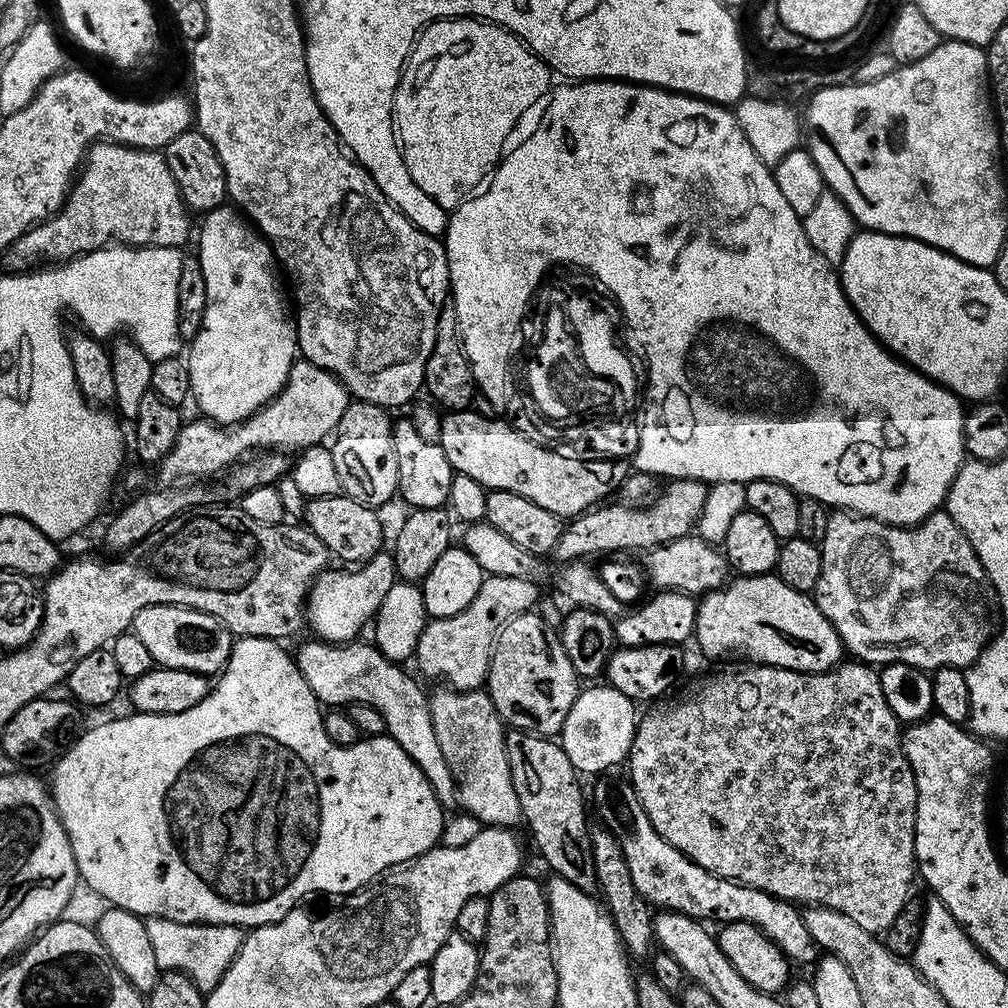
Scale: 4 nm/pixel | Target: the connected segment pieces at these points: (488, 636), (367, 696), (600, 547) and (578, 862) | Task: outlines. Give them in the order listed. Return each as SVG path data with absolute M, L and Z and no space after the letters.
M485 575L478 594L474 594L474 602L466 606L466 610L458 610L450 618L429 619L422 630L422 638L418 638L414 664L420 667L424 676L432 680L440 680L447 687L457 692L471 692L485 687L492 649L496 647L496 637L512 621L513 616L523 612L531 612L541 599L541 585L526 578L502 578Z
M313 640L296 650L294 659L299 672L317 701L332 708L349 704L373 706L381 714L386 734L398 742L409 758L422 770L430 782L435 798L445 813L459 809L459 796L452 771L442 757L438 738L435 737L433 719L430 716L429 695L404 670L399 663L386 659L373 643L355 640L346 644L330 644Z
M672 480L651 502L633 506L627 502L605 503L577 516L563 529L554 556L560 562L576 562L607 552L632 552L635 548L651 550L689 535L695 529L702 508L706 506L709 485L703 480Z
M519 730L505 735L504 749L510 762L514 794L518 794L520 815L523 823L528 823L528 832L541 858L552 867L555 875L566 878L566 882L574 882L578 890L595 893L598 887L588 812L584 809L584 792L580 789L581 777L566 750L555 739Z

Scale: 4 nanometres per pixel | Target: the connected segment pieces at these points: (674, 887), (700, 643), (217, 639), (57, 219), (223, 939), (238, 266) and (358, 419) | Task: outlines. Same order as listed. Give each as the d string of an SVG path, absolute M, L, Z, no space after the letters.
M624 782L615 788L608 784L596 792L596 808L600 811L603 827L616 836L629 867L630 878L642 899L660 910L681 912L683 916L693 916L698 921L720 920L724 924L734 922L750 922L766 934L783 950L793 965L815 965L818 959L818 945L810 938L810 930L806 930L801 909L797 905L779 900L769 892L751 888L745 884L737 884L707 872L698 866L686 854L682 854L666 838L654 830L646 810L642 810L642 802L638 802L638 794L631 783Z
M775 574L737 575L707 593L696 605L694 644L708 656L744 652L745 661L799 672L829 672L846 656L838 630L824 617L815 599L786 586Z
M150 606L143 608L133 619L131 631L142 638L157 665L201 674L216 674L228 663L234 637L220 621L205 612L179 606Z
M97 142L88 150L84 163L68 190L68 199L60 207L55 216L37 224L23 236L19 236L12 245L3 252L2 260L9 273L36 270L45 262L67 262L87 254L99 252L108 245L132 245L134 248L172 247L183 249L188 235L193 235L194 224L188 221L189 209L180 196L178 186L174 182L174 174L170 174L170 166L159 151L147 148L129 148L127 144Z
M157 916L151 917L150 931L157 965L169 972L185 972L205 994L218 986L245 938L234 924L183 924Z
M232 206L215 208L203 220L204 225L198 228L198 259L202 278L206 278L206 306L202 326L190 341L189 348L192 349L186 355L186 363L192 387L191 399L196 400L197 406L204 411L201 413L212 423L227 426L250 418L284 389L292 365L298 359L296 321L290 311L289 297L287 300L280 289L282 276L276 255L259 231Z
M365 400L349 403L330 440L340 492L369 508L379 509L398 492L398 454L394 454L394 420L389 409Z

